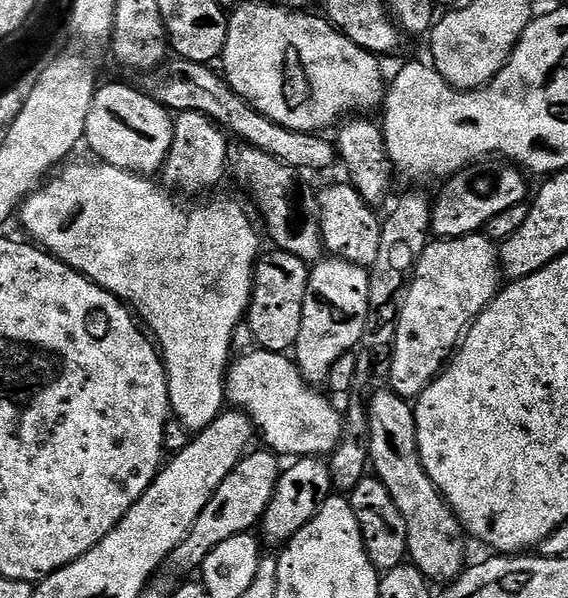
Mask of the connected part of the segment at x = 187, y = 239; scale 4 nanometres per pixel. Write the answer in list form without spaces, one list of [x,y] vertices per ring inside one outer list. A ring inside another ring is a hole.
[[[94,162],[95,164],[73,163],[63,166],[57,174],[47,178],[41,186],[27,195],[20,208],[22,227],[31,235],[27,236],[43,251],[49,251],[54,258],[59,259],[62,263],[67,263],[73,271],[78,271],[81,275],[85,275],[97,287],[103,287],[108,293],[112,293],[123,303],[133,308],[137,318],[145,324],[149,334],[156,340],[156,346],[161,354],[162,361],[166,364],[166,380],[168,381],[170,410],[173,418],[183,423],[191,433],[203,431],[203,429],[212,425],[212,421],[217,415],[222,414],[224,404],[227,402],[226,372],[232,362],[232,352],[230,350],[232,333],[238,328],[238,324],[245,320],[246,313],[250,310],[250,294],[254,288],[254,268],[260,258],[260,250],[258,251],[259,228],[257,231],[250,224],[250,219],[246,216],[245,209],[234,199],[228,200],[227,203],[222,199],[214,199],[211,203],[202,203],[199,207],[194,207],[189,211],[188,208],[181,207],[172,196],[165,195],[153,183],[155,181],[153,178],[135,175],[132,171],[125,171],[104,162]]]

